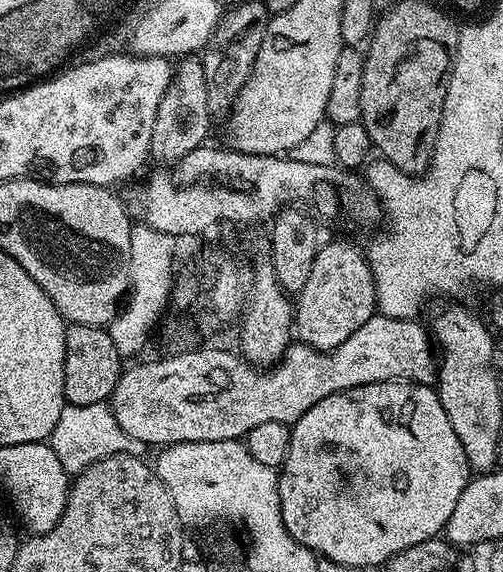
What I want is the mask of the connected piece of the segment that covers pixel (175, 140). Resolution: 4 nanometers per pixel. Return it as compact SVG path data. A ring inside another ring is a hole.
M182 58L173 68L173 80L171 85L167 85L167 93L163 93L163 101L159 101L159 113L155 113L155 129L151 137L152 158L172 165L202 146L208 140L205 138L209 135L209 118L209 94L200 58Z

